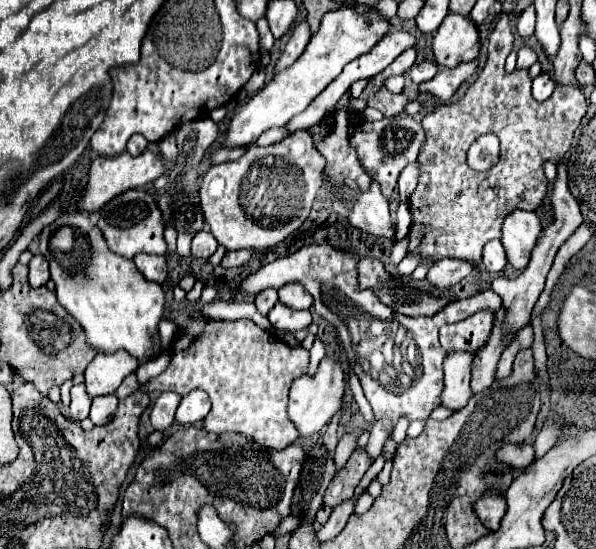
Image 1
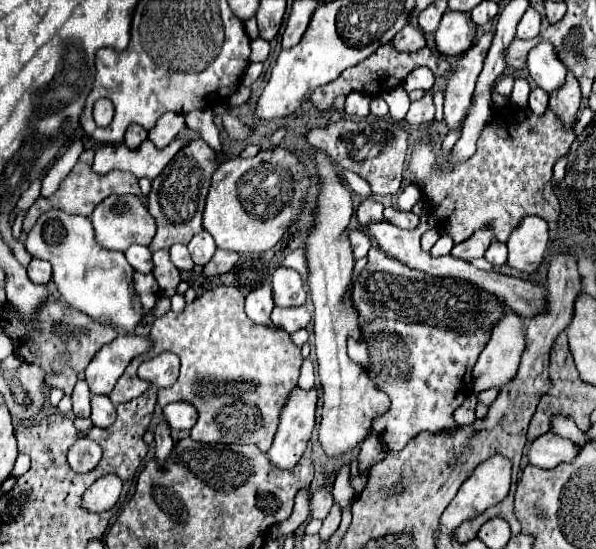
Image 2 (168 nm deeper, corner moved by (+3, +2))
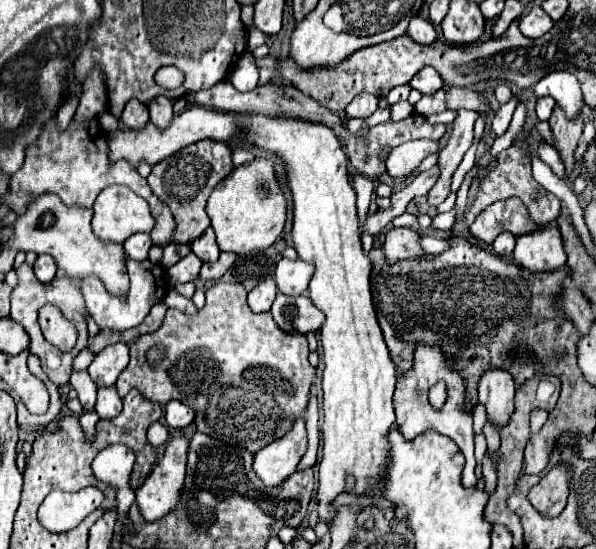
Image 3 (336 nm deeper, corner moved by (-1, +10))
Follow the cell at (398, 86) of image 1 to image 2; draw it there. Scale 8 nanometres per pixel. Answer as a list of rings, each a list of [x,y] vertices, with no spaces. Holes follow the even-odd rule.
[[[398,86],[398,88],[394,88],[394,90],[390,90],[390,94],[384,94],[382,96],[386,102],[388,102],[388,106],[390,106],[390,116],[394,118],[394,120],[404,120],[404,116],[406,116],[406,112],[408,112],[408,106],[410,106],[410,100],[408,100],[408,94],[406,94],[406,90],[402,90],[402,86]]]

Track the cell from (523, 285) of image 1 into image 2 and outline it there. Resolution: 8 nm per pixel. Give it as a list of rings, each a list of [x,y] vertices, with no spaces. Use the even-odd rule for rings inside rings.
[[[514,312],[506,314],[502,318],[502,322],[494,328],[490,342],[486,344],[486,348],[482,350],[476,366],[474,366],[474,376],[472,376],[472,392],[478,396],[482,390],[502,390],[518,372],[518,364],[520,364],[520,356],[524,350],[524,340],[526,340],[526,320]]]

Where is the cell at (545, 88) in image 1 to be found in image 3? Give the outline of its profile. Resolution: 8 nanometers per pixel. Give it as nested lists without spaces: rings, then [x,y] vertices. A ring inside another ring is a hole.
[[[542,96],[536,100],[536,114],[540,120],[548,120],[552,114],[552,108],[554,108],[554,98],[550,96]]]

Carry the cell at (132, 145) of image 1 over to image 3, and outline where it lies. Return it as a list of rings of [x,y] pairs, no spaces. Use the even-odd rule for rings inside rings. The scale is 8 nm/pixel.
[[[130,100],[120,116],[120,120],[130,128],[130,130],[140,130],[144,128],[148,122],[150,122],[150,116],[148,116],[148,108],[138,102],[138,100]]]

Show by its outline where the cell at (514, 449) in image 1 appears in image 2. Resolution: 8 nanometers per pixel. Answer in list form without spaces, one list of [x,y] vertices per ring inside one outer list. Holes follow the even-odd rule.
[[[552,430],[542,434],[528,446],[530,464],[546,470],[552,470],[562,462],[572,464],[578,454],[580,454],[580,448],[572,440],[562,438]]]

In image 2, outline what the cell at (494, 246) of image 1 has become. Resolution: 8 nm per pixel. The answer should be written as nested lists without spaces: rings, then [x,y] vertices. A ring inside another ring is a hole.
[[[492,242],[490,244],[490,248],[486,250],[486,260],[492,264],[492,266],[504,266],[506,264],[506,244],[502,244],[502,242]]]

